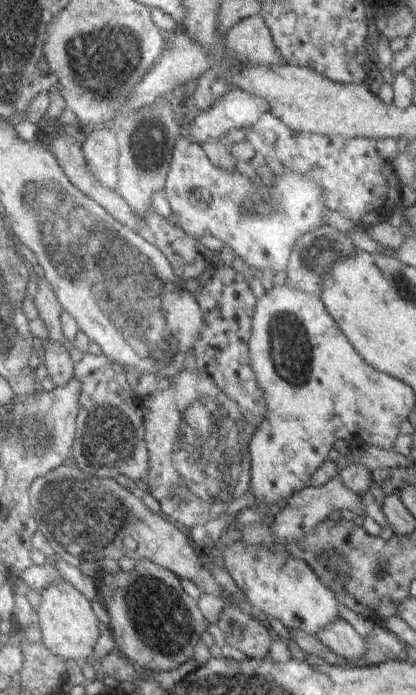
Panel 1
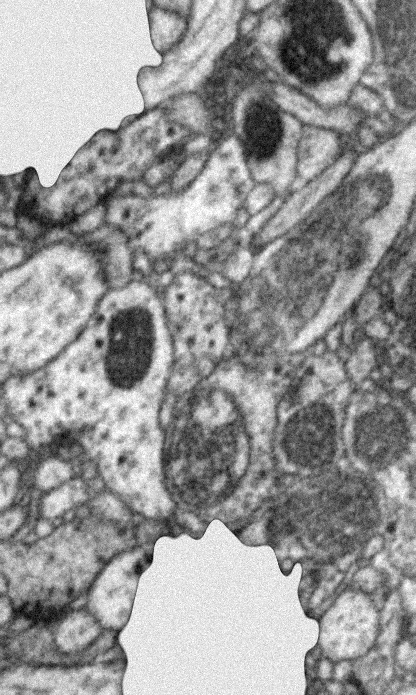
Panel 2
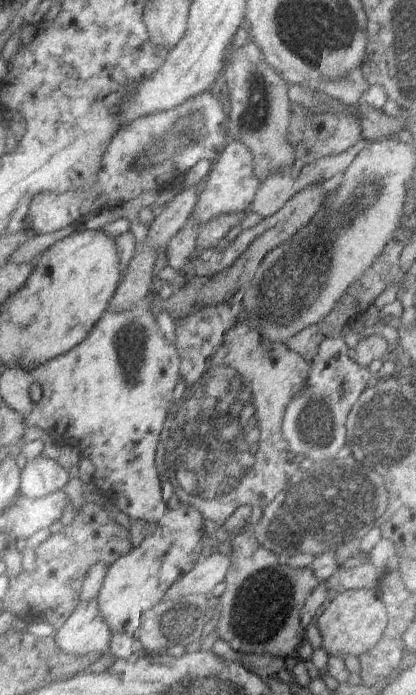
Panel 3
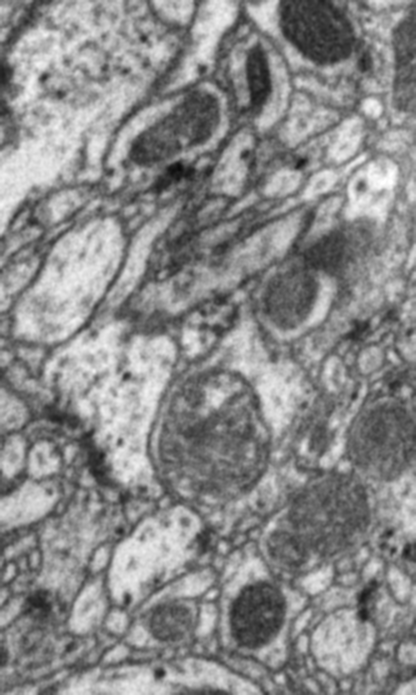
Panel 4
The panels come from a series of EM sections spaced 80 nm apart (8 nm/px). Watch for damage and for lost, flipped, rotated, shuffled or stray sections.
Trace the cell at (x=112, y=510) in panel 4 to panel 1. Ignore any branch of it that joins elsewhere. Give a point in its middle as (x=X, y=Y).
(x=378, y=572)

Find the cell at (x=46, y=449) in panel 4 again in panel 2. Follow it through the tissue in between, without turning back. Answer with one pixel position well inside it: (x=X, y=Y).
(x=51, y=472)

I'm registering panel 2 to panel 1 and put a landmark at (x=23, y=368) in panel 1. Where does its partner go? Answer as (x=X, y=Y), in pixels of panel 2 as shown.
(x=392, y=368)

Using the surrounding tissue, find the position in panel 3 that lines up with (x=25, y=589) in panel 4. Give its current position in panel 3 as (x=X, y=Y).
(x=19, y=599)

